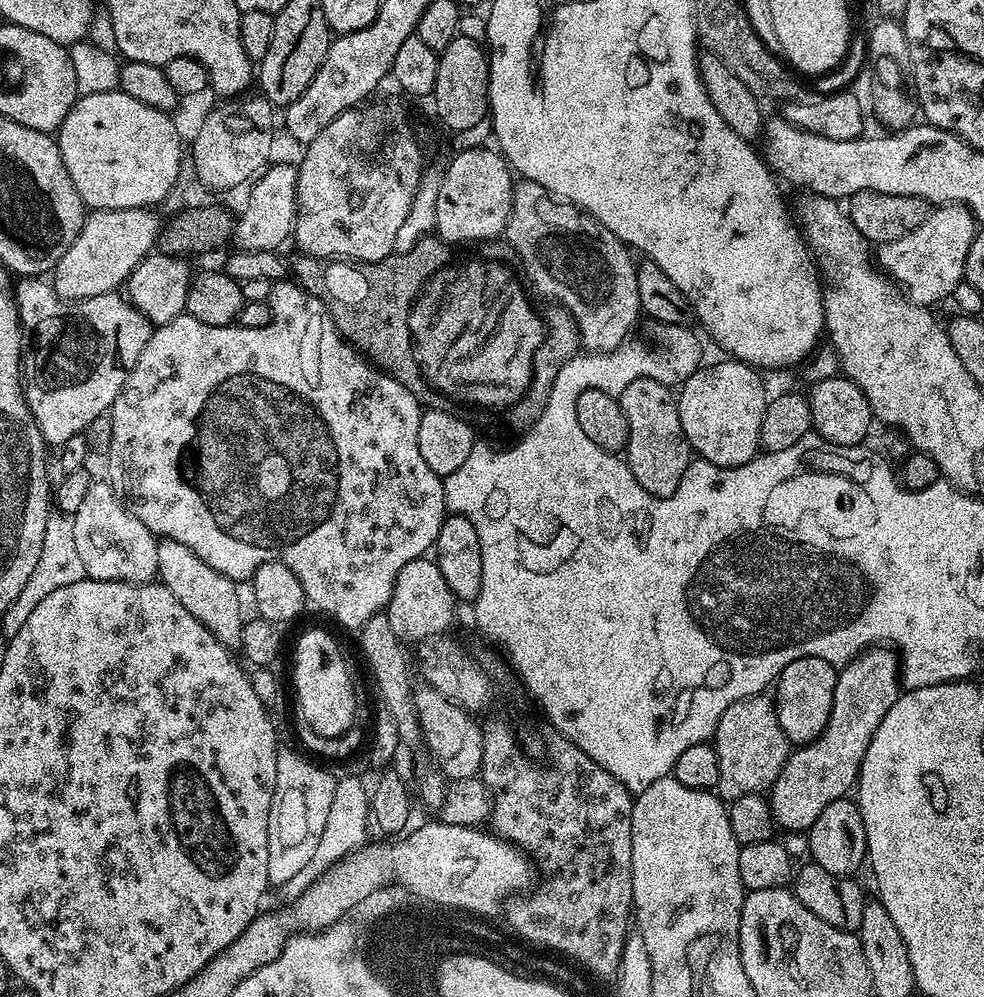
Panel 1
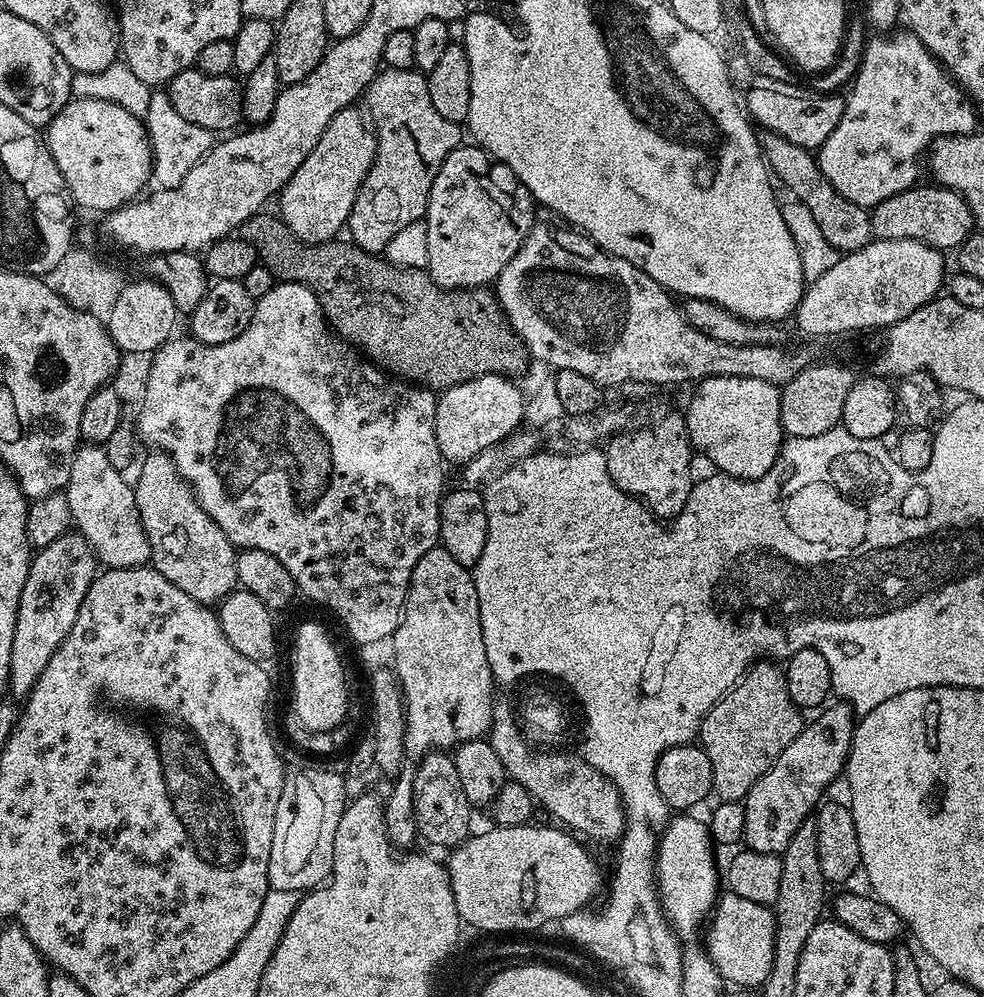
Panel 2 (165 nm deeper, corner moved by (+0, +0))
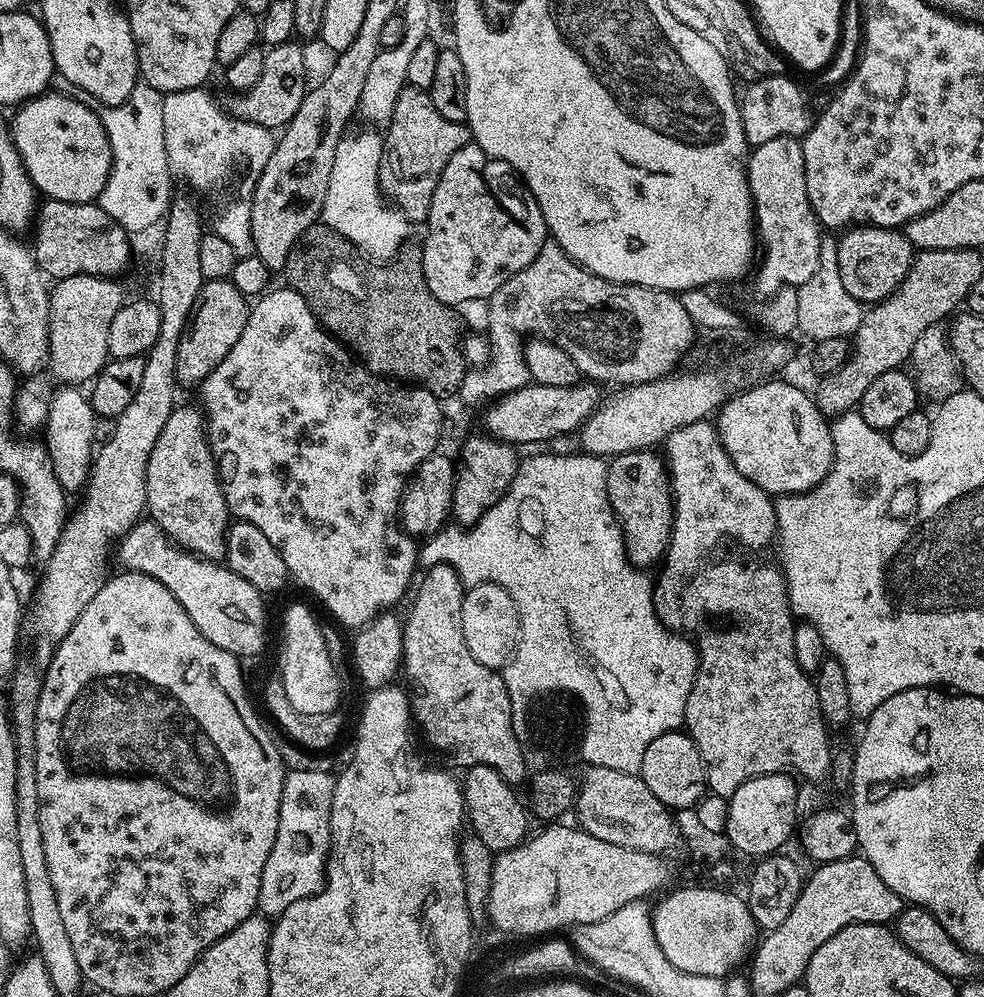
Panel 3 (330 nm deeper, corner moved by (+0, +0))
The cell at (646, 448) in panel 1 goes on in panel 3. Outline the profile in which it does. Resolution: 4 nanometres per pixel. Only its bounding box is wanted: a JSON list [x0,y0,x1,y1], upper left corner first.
[607,451,672,569]

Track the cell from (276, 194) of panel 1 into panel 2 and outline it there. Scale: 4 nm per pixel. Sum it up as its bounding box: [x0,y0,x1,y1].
[278,107,376,244]

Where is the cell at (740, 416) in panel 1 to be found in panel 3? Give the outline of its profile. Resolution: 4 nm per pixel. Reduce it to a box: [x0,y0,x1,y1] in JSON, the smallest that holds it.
[714,378,834,498]

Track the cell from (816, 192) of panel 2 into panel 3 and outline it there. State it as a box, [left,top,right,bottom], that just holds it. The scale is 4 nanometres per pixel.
[834,226,914,306]

